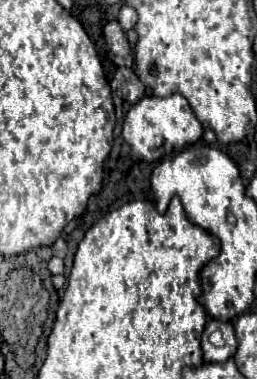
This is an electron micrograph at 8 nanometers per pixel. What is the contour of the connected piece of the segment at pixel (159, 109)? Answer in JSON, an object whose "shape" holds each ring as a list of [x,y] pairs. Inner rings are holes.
{"shape":[[[172,94],[166,98],[144,96],[128,110],[122,126],[122,136],[130,146],[130,156],[134,160],[154,162],[154,160],[160,160],[162,156],[180,152],[180,148],[188,144],[194,144],[202,136],[202,126],[192,114],[188,100],[182,94]]]}

